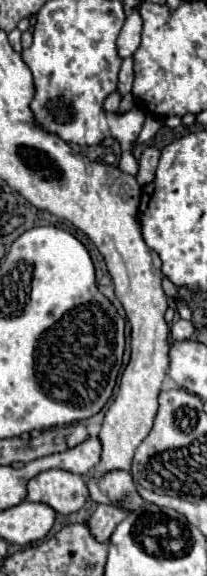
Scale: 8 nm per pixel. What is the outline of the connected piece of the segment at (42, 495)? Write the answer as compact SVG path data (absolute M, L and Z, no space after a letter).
M51 468L29 480L27 498L31 502L49 504L59 514L71 514L85 504L89 492L83 476Z

